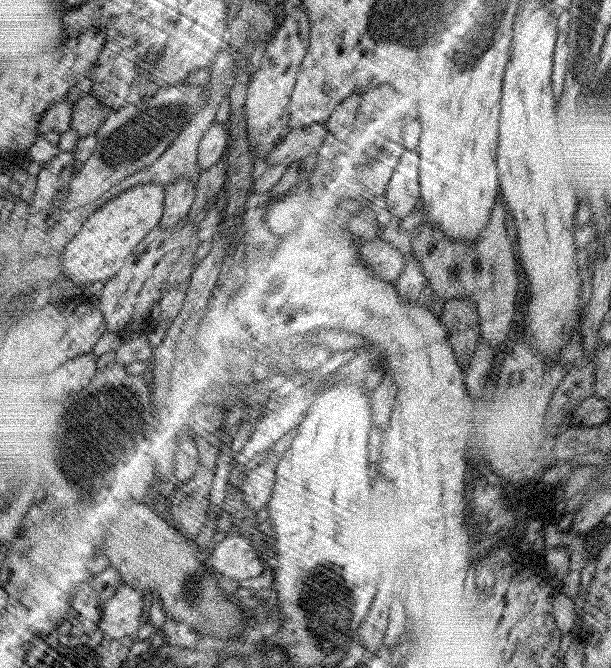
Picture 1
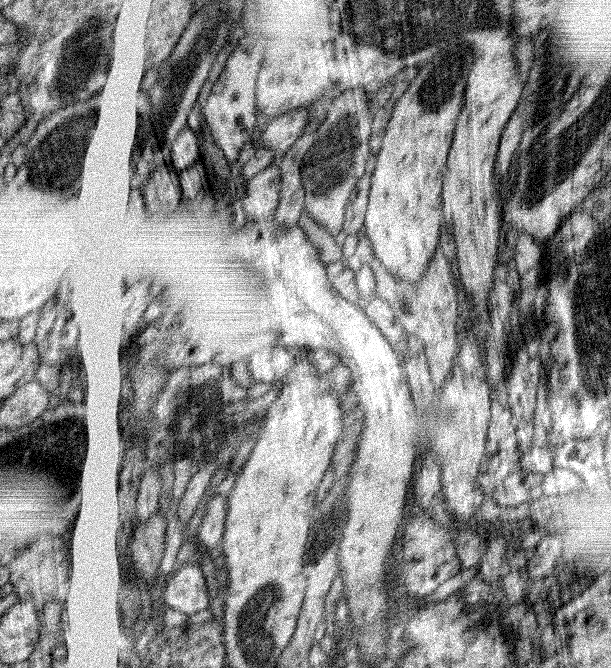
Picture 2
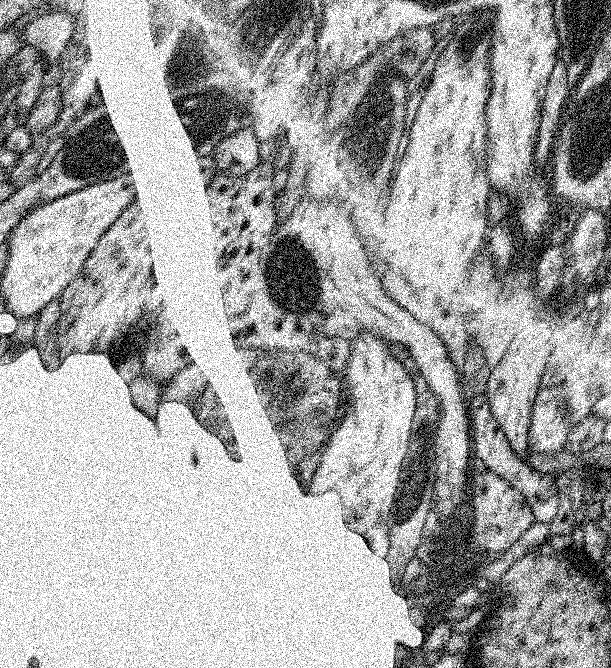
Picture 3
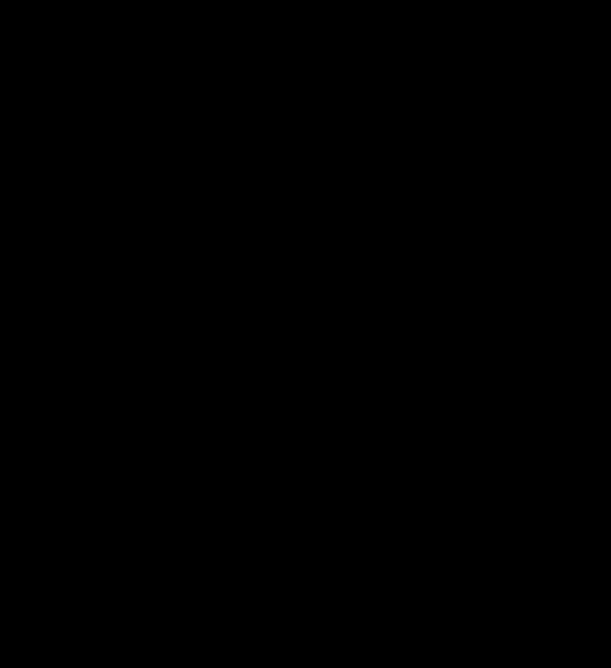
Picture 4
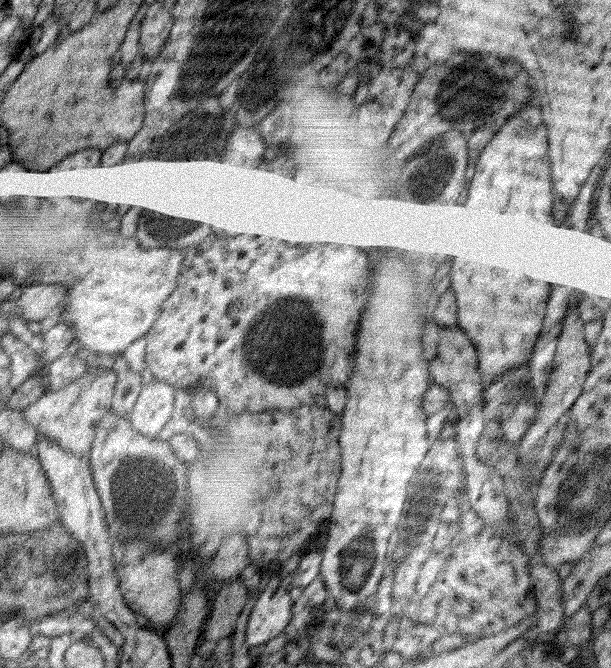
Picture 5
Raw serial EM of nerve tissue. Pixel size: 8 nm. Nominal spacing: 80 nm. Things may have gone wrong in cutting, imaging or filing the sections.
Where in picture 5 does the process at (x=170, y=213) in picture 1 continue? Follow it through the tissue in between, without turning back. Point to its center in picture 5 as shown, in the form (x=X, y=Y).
(x=245, y=151)

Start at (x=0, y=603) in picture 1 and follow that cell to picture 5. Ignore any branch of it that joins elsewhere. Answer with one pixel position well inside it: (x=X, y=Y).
(x=12, y=639)

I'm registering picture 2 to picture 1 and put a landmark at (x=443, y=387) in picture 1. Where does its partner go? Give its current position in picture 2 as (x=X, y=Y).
(x=400, y=416)

